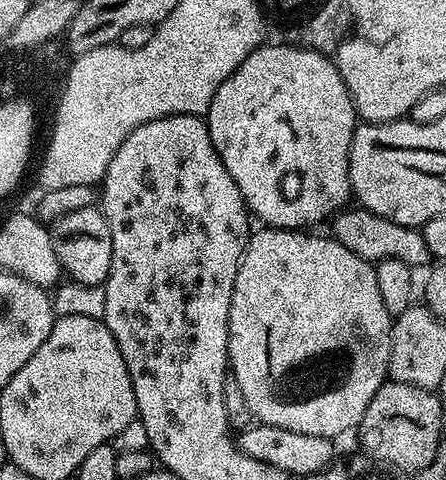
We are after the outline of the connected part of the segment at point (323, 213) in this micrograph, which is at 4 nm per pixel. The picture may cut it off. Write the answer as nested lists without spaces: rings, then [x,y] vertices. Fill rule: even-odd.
[[[263,44],[223,84],[211,100],[207,115],[211,144],[239,184],[245,209],[258,223],[274,230],[313,228],[316,222],[332,219],[350,201],[349,145],[359,125],[357,109],[343,84],[332,57],[299,45]]]

